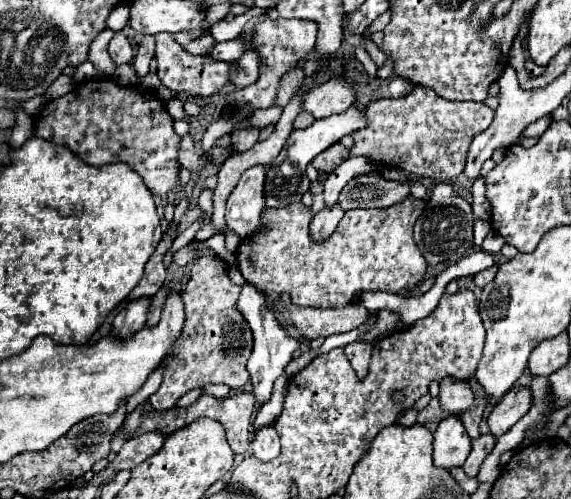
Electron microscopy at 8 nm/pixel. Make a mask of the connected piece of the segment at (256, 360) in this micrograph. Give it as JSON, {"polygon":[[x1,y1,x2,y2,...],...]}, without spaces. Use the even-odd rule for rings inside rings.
{"polygon":[[251,284,243,286,241,298,237,302,237,308,241,310,241,314,249,322,249,326,253,330,253,336,255,336,255,346,253,346,251,358,247,362,247,370,251,374,251,384,253,384,253,392,251,394,255,396,255,410,259,412,259,408,271,398,273,382,283,374,285,364,293,358,293,352,301,346,301,342,295,340,295,338,291,338,287,334,287,330,277,322,275,312,271,310,271,306,267,302,267,296,261,294,255,286,251,286]]}

